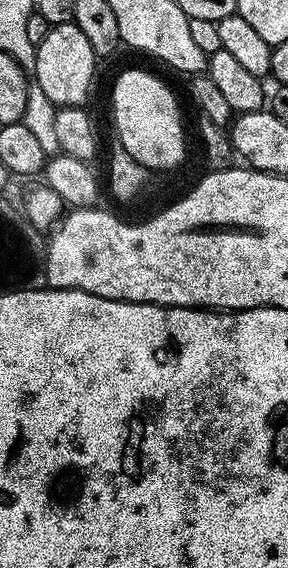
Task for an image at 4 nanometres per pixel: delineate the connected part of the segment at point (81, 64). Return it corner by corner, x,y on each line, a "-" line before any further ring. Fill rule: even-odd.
54,24
49,27
46,38
36,45
34,82
42,86
42,94
46,94
52,104
62,108
78,108
89,103
88,91
92,88
96,64
98,58
94,50
90,50
90,41
76,24

